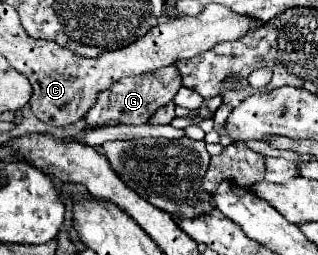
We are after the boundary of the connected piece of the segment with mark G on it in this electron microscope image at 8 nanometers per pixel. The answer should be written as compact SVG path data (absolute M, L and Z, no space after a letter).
M166 66L162 70L156 70L150 74L140 74L134 78L122 78L98 96L98 102L86 114L88 126L94 128L98 124L108 124L112 120L118 120L122 124L144 124L150 120L150 116L160 106L174 100L180 86L182 86L182 78L180 78L176 66Z

